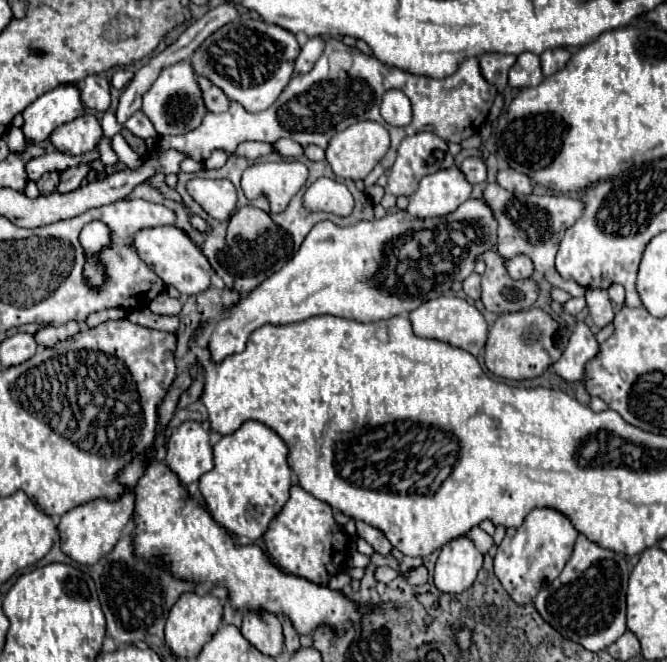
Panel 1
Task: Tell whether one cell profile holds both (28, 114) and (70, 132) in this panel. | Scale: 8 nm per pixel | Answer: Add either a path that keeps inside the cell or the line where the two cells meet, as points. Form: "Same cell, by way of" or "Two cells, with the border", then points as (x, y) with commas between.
Two cells, with the border (48, 142), (51, 133), (57, 127), (70, 123), (77, 119), (77, 117), (87, 113)

